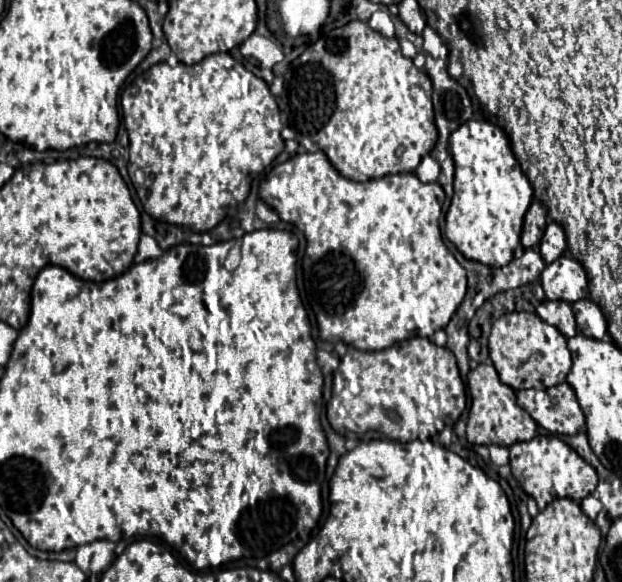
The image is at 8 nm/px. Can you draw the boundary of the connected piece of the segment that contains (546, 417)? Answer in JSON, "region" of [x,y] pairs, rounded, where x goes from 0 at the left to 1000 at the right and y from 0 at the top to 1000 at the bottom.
{"region":[[[910,656],[881,670],[852,667],[830,677],[833,698],[887,746],[929,746],[942,729],[926,674]]]}

